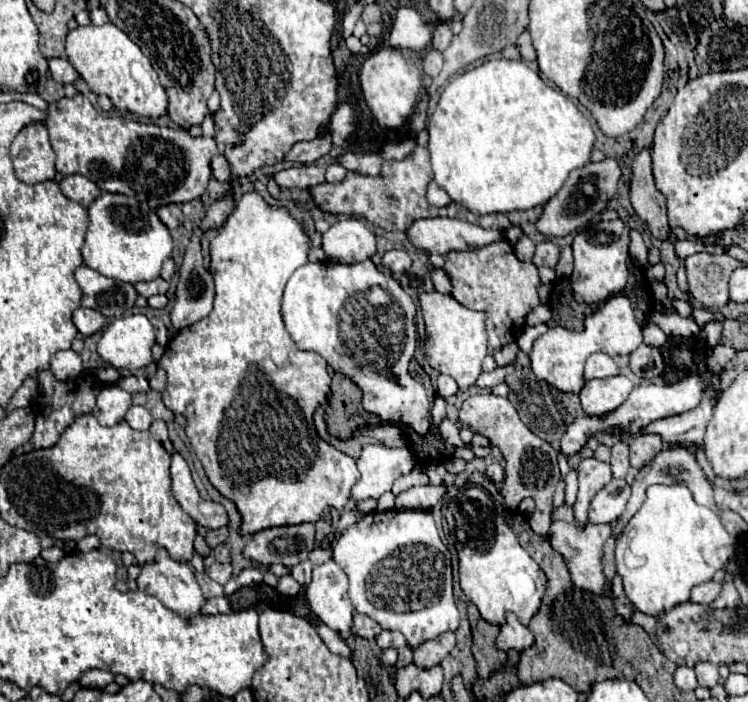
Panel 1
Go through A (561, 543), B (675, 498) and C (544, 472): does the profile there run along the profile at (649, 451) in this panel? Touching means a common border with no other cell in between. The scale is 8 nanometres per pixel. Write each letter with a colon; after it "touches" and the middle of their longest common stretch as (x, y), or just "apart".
A: apart
B: apart
C: apart

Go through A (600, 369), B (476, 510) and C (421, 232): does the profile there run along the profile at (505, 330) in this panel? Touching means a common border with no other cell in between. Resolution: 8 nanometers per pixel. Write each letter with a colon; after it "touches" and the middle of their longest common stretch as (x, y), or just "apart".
A: apart
B: apart
C: touches (481, 246)

